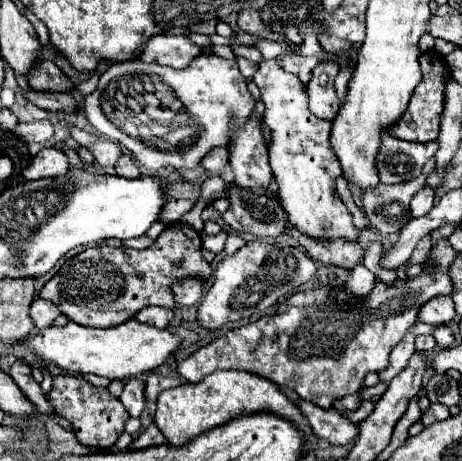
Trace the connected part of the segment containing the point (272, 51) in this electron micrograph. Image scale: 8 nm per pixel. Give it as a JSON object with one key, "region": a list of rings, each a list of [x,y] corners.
{"region":[[[269,40],[258,41],[255,47],[259,49],[265,59],[276,58],[288,49],[285,44],[279,44]]]}

